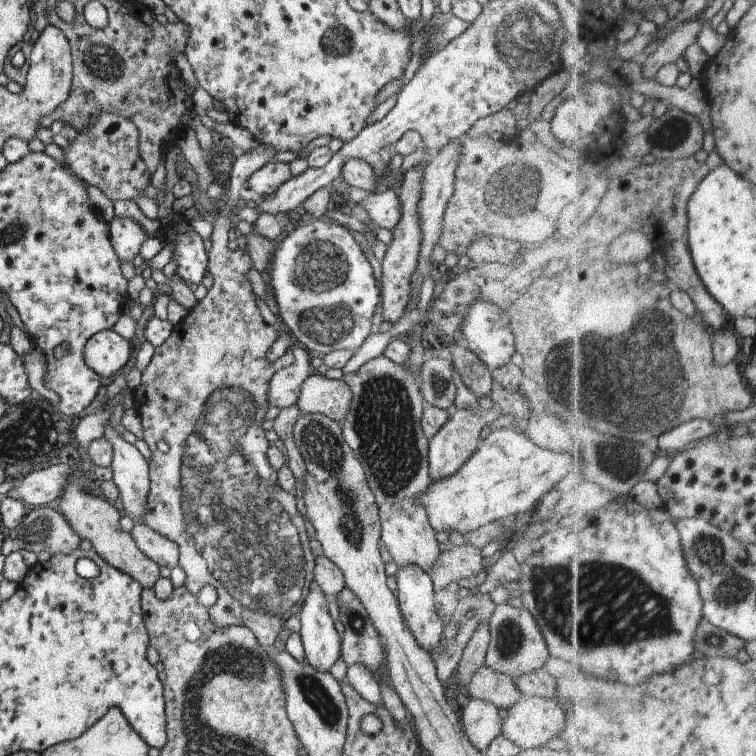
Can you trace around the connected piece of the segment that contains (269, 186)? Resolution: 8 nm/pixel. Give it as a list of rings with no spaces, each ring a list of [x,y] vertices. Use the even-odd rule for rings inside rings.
[[[271,161],[255,170],[247,178],[246,185],[259,196],[271,196],[290,176],[288,163]]]

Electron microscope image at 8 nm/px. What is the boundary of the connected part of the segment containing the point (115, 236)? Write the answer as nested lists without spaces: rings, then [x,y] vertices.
[[[114,216],[106,223],[108,237],[119,263],[133,260],[133,257],[138,254],[141,242],[148,237],[147,234],[136,220],[129,217]]]

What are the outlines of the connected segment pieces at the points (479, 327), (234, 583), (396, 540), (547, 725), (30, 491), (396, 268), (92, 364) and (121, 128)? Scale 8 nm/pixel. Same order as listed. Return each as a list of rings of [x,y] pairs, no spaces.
[[[475,300],[467,314],[461,320],[461,336],[463,343],[477,358],[493,372],[509,362],[513,352],[513,335],[509,331],[508,314],[499,310],[495,304],[485,300]]]
[[[228,196],[218,206],[214,214],[214,222],[211,224],[211,246],[209,246],[209,252],[207,253],[207,272],[211,274],[213,279],[211,288],[207,290],[203,298],[195,303],[191,310],[188,310],[187,316],[181,322],[173,325],[173,330],[171,330],[171,334],[165,339],[165,342],[154,347],[149,363],[142,370],[139,385],[131,391],[133,394],[131,404],[134,406],[135,412],[137,412],[137,416],[139,416],[139,424],[141,424],[143,430],[143,440],[147,444],[149,452],[151,452],[148,462],[149,492],[147,492],[147,502],[145,502],[145,508],[143,508],[143,523],[151,528],[153,532],[157,532],[159,536],[167,538],[167,540],[174,542],[178,546],[177,565],[185,572],[184,587],[192,595],[195,595],[203,608],[208,609],[208,617],[212,624],[218,628],[245,625],[253,632],[259,645],[268,651],[268,649],[272,648],[279,630],[284,627],[285,621],[291,616],[298,616],[301,606],[305,602],[305,594],[309,594],[311,590],[322,593],[322,590],[317,582],[311,579],[309,566],[313,564],[314,558],[307,544],[308,538],[303,527],[303,516],[296,509],[296,498],[294,494],[285,492],[278,486],[276,470],[268,463],[266,457],[269,442],[263,436],[263,429],[260,424],[263,422],[263,415],[269,407],[267,398],[268,382],[275,372],[279,372],[281,368],[291,366],[293,354],[290,346],[275,361],[267,362],[266,360],[265,353],[269,350],[269,346],[277,340],[278,329],[276,326],[263,321],[250,282],[245,278],[245,274],[249,270],[253,270],[249,254],[246,250],[239,249],[231,252],[227,248],[226,223],[230,222],[235,212],[235,200],[234,197]]]
[[[407,333],[403,337],[409,346],[409,356],[407,356],[407,362],[403,362],[403,364],[393,364],[391,360],[387,360],[385,355],[382,354],[366,361],[361,366],[359,366],[355,372],[342,375],[341,380],[345,382],[345,384],[349,386],[349,390],[351,390],[351,402],[349,402],[349,408],[347,408],[347,416],[345,416],[345,418],[340,422],[340,428],[343,440],[345,440],[347,446],[351,448],[351,452],[353,452],[355,458],[359,460],[359,464],[361,464],[364,470],[367,486],[369,486],[369,490],[371,490],[373,493],[375,504],[378,508],[380,522],[380,542],[383,543],[385,550],[387,550],[387,552],[390,554],[391,561],[393,561],[398,566],[398,568],[403,568],[403,566],[407,566],[407,564],[413,564],[415,568],[419,568],[419,570],[423,570],[423,572],[428,573],[429,570],[431,570],[431,566],[435,564],[437,556],[441,554],[441,551],[439,550],[438,543],[434,537],[435,531],[433,528],[431,528],[427,514],[425,514],[425,509],[423,506],[421,506],[421,504],[419,504],[419,502],[417,502],[417,496],[419,496],[419,494],[423,494],[431,482],[428,470],[428,442],[425,436],[423,436],[423,431],[420,424],[422,410],[424,409],[425,404],[422,402],[418,374],[420,366],[423,362],[422,344],[424,343],[419,343],[415,342],[415,340],[408,339]]]
[[[520,695],[506,710],[501,721],[501,735],[523,750],[546,746],[547,740],[559,730],[555,726],[557,710],[559,706],[555,706],[553,700]]]
[[[65,463],[51,465],[22,475],[19,486],[10,486],[5,496],[29,506],[42,507],[63,494],[65,484],[75,472]]]
[[[417,166],[413,170],[407,170],[397,190],[399,200],[399,219],[393,226],[392,239],[387,244],[387,250],[379,261],[381,266],[381,316],[379,319],[394,324],[405,313],[405,306],[409,304],[409,292],[411,292],[411,276],[417,266],[419,258],[419,244],[421,244],[421,230],[419,230],[419,218],[417,218],[417,202],[421,192],[421,178],[423,178],[423,166]]]
[[[111,330],[90,336],[83,347],[85,364],[100,377],[109,377],[122,368],[130,357],[131,344]]]
[[[99,114],[87,130],[78,132],[62,148],[62,152],[67,170],[82,183],[99,188],[112,203],[114,200],[133,200],[151,186],[151,174],[139,156],[137,131],[126,118],[115,114]]]

